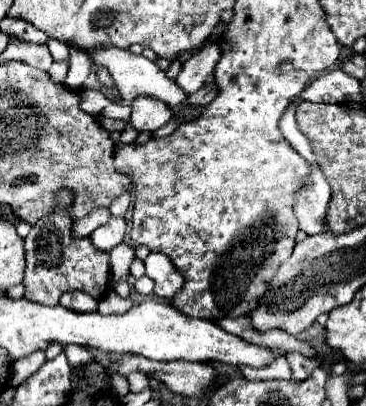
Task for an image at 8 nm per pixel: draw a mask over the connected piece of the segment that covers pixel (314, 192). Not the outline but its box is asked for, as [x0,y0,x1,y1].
[295,165,331,235]

